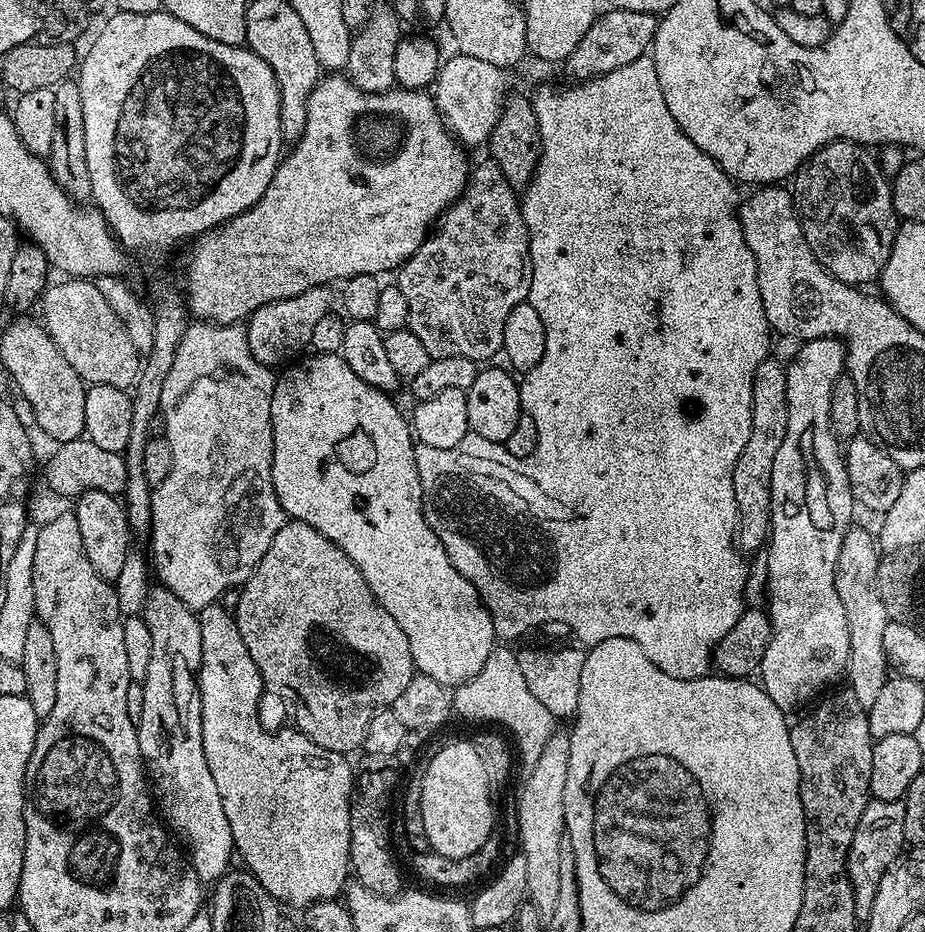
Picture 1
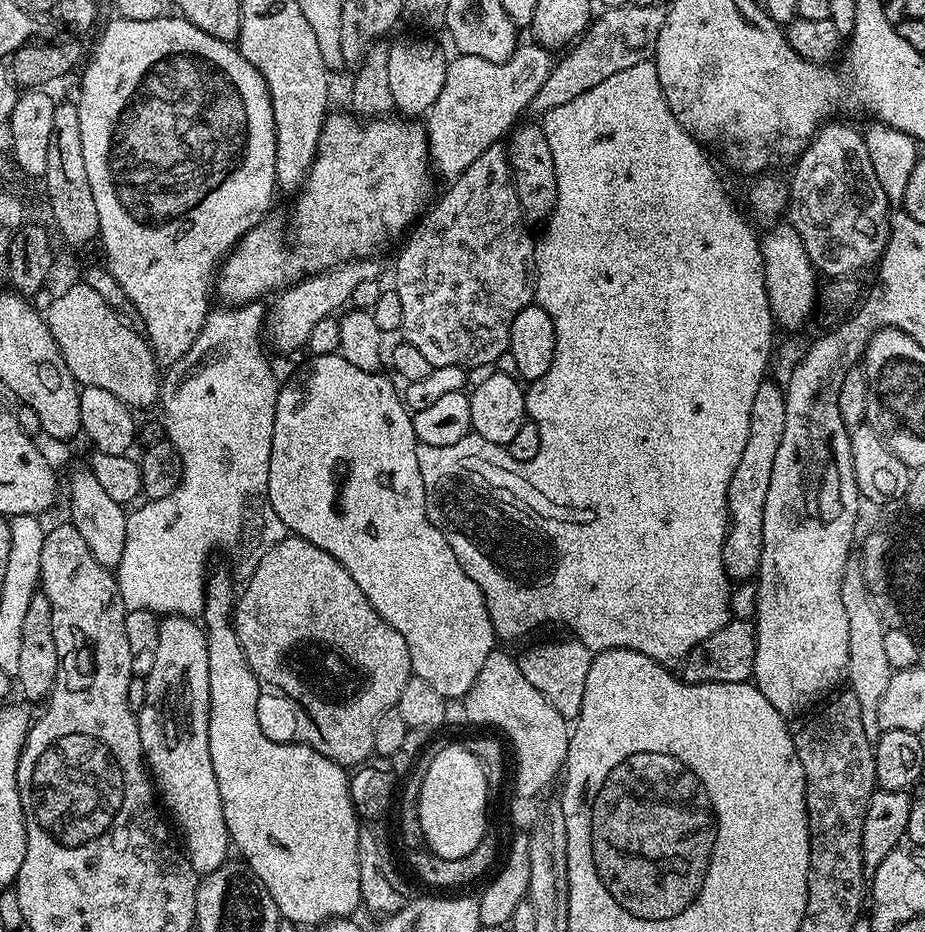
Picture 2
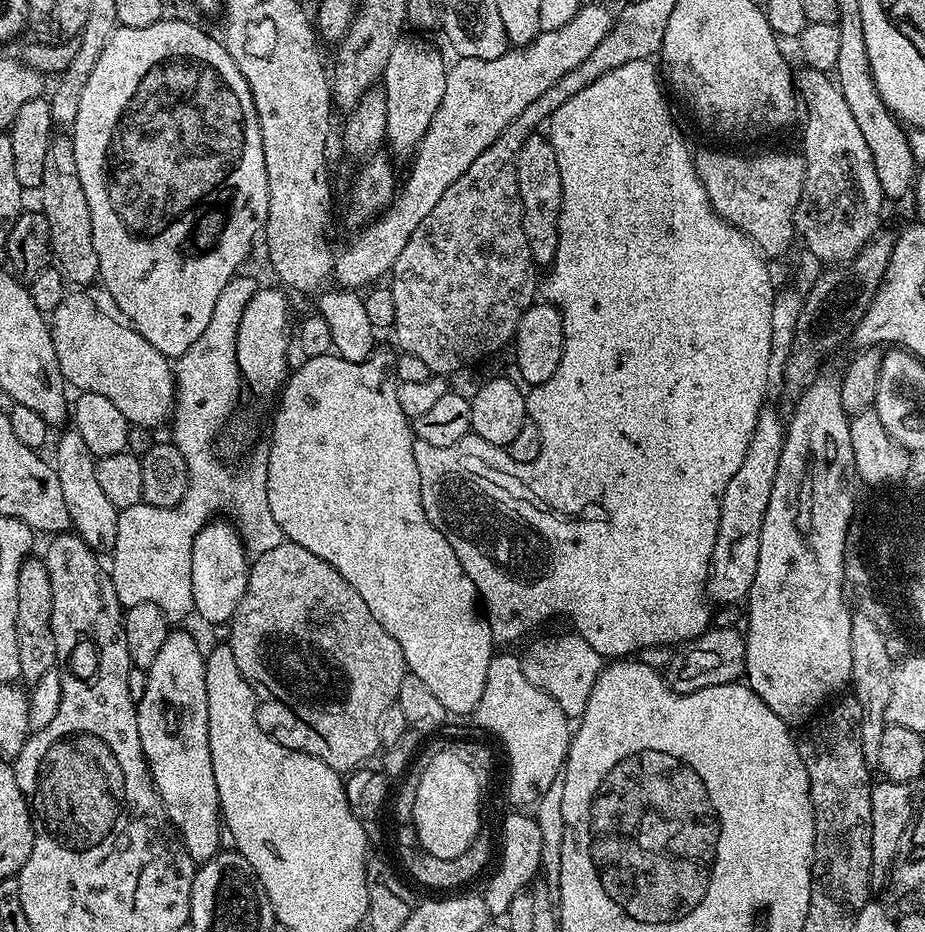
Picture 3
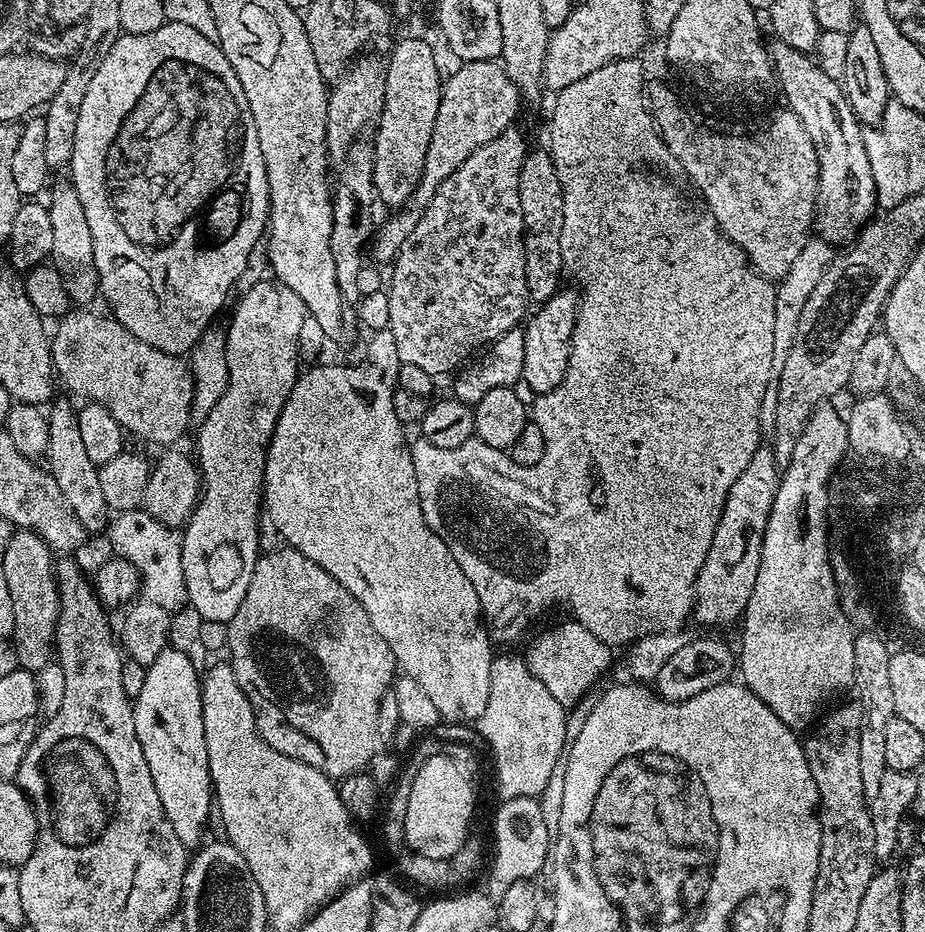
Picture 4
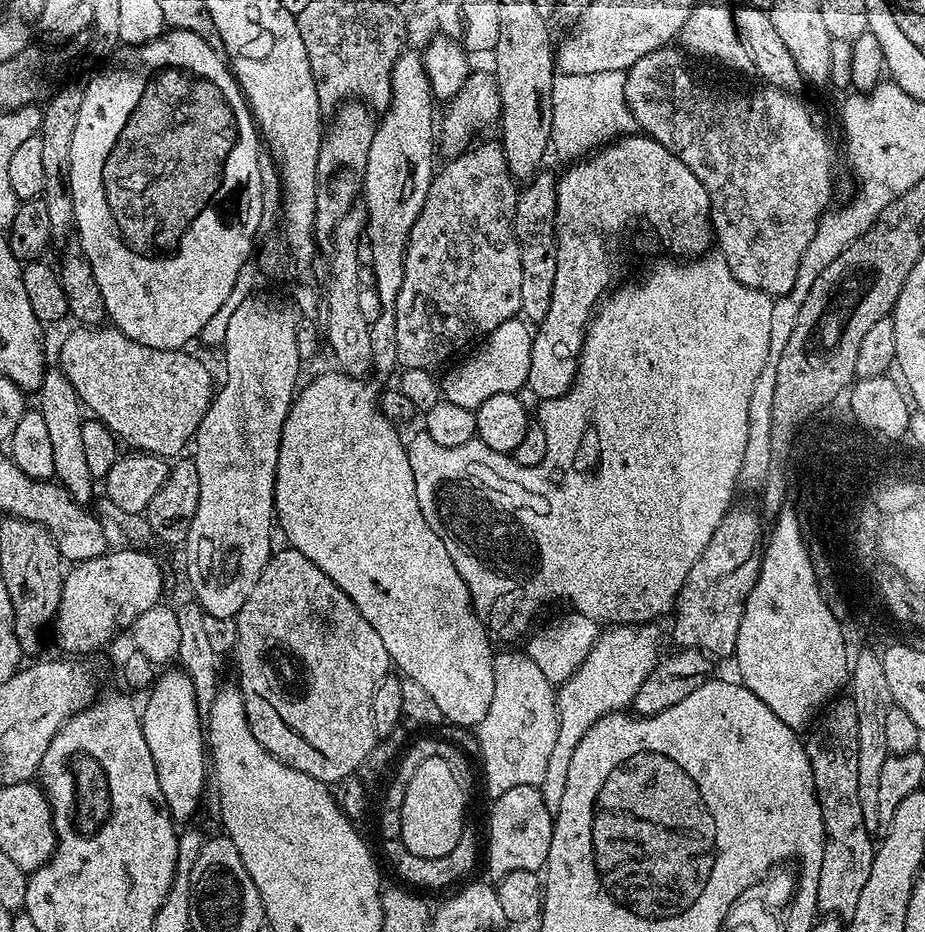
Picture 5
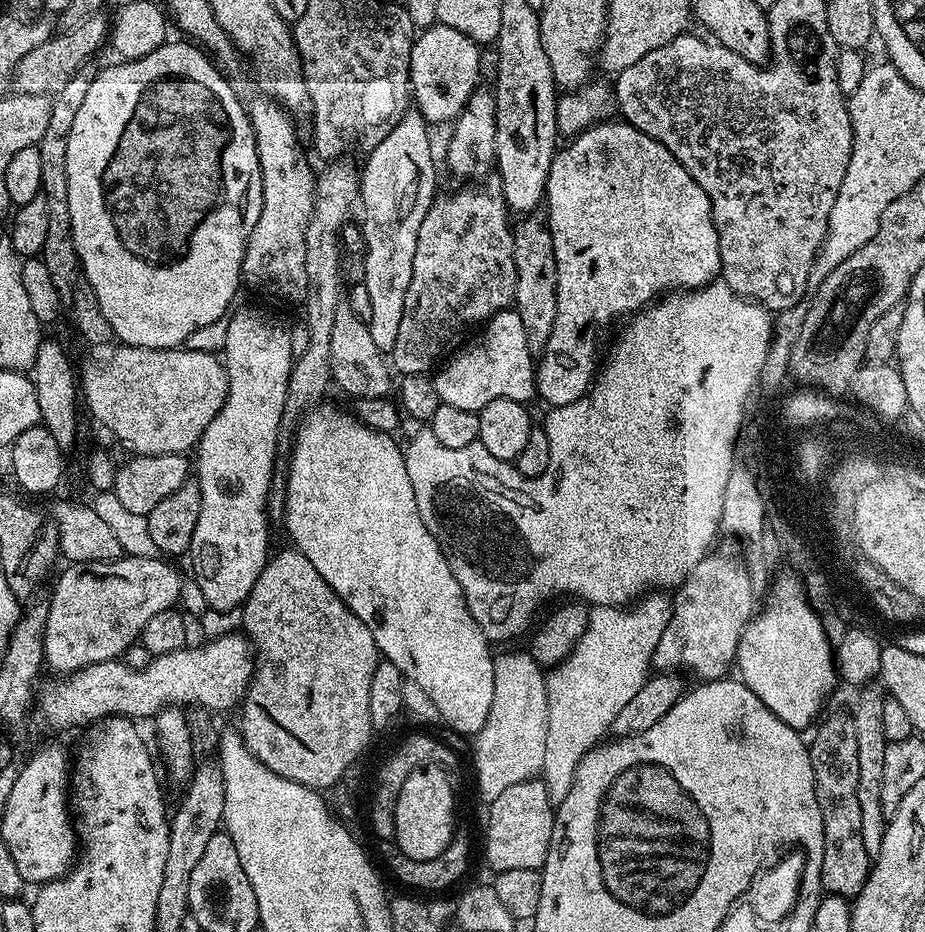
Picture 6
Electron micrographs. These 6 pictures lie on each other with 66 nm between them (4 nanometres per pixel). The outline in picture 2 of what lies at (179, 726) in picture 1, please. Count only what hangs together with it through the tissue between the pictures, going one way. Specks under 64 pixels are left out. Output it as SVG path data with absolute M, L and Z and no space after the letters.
M165 615L158 626L158 651L154 670L146 678L146 702L140 707L140 745L155 791L168 807L167 815L176 819L184 835L183 851L197 877L203 878L218 870L229 859L228 827L222 810L222 794L218 794L218 778L214 778L214 762L210 762L208 741L208 691L210 690L210 662L208 637L205 629L190 616Z

